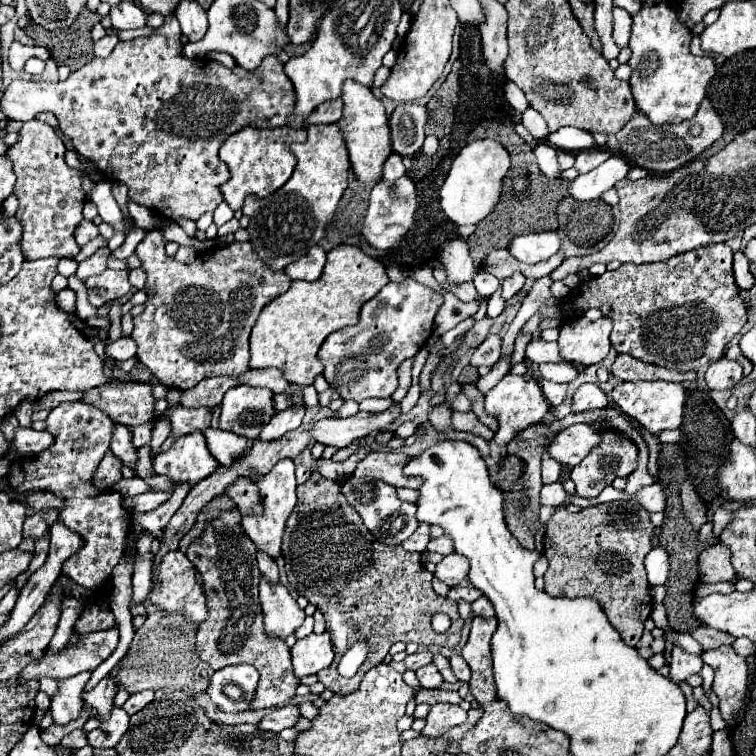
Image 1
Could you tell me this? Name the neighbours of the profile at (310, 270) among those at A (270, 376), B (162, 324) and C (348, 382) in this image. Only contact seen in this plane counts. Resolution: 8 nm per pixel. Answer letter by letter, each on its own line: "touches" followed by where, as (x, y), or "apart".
A: apart
B: touches (288, 275)
C: apart

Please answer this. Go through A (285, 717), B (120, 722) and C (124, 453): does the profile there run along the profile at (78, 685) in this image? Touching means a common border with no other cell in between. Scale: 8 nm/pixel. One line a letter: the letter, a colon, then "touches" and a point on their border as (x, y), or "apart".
A: apart
B: apart
C: apart

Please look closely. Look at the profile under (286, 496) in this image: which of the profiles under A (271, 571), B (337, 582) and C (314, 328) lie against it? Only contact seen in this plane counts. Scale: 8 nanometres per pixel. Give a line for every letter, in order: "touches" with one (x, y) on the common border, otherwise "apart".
A: touches (266, 554)
B: touches (287, 518)
C: apart

